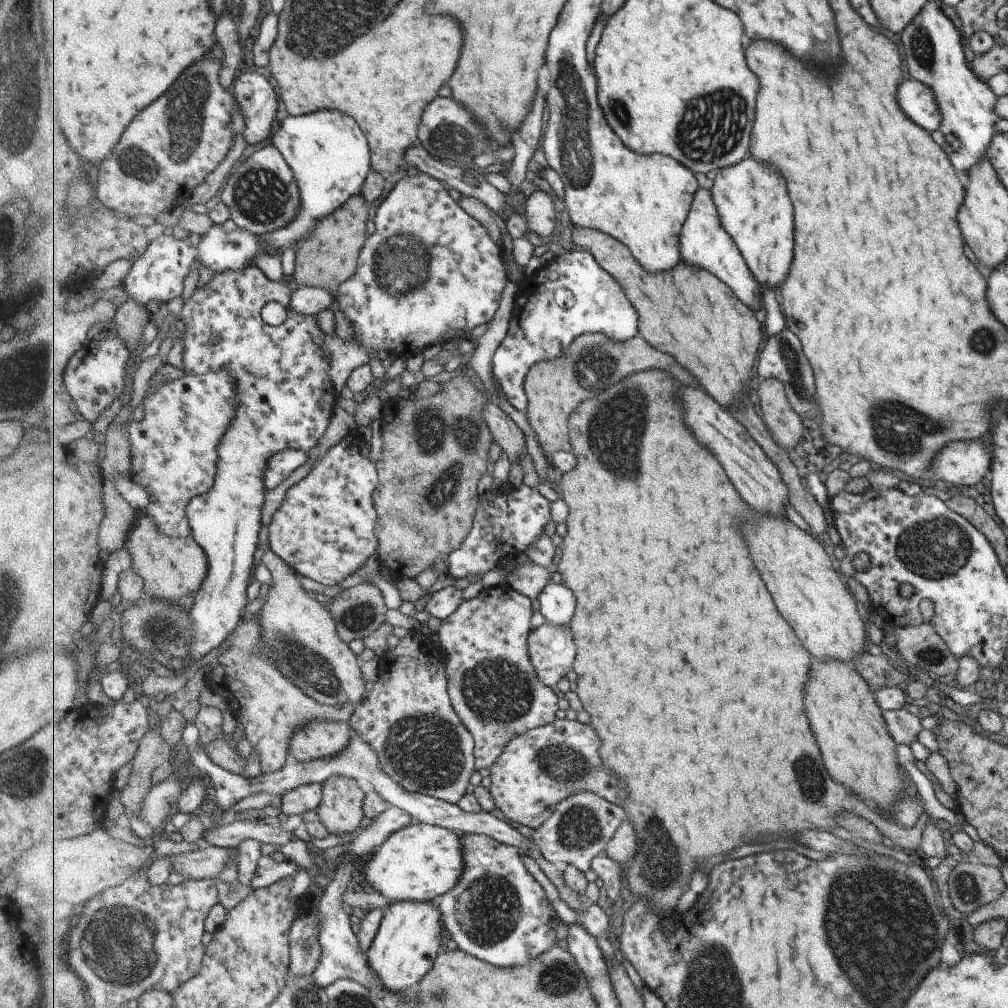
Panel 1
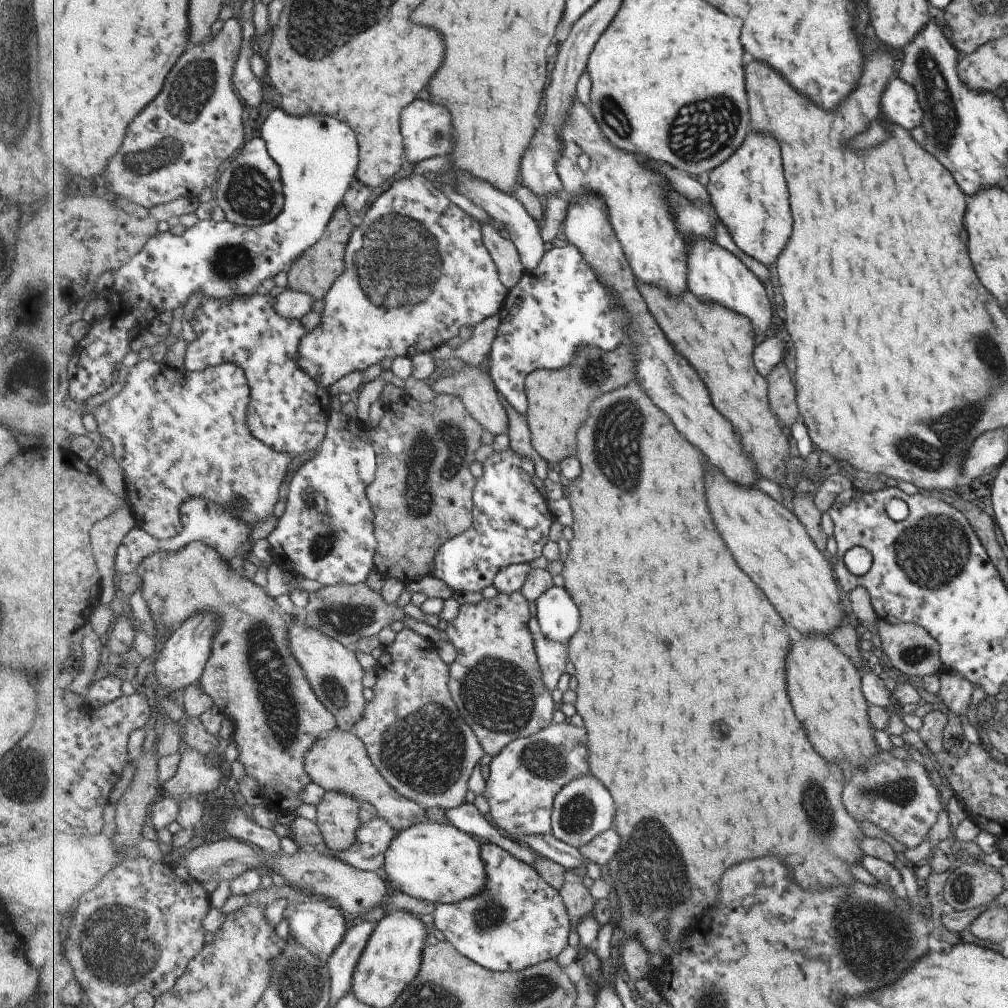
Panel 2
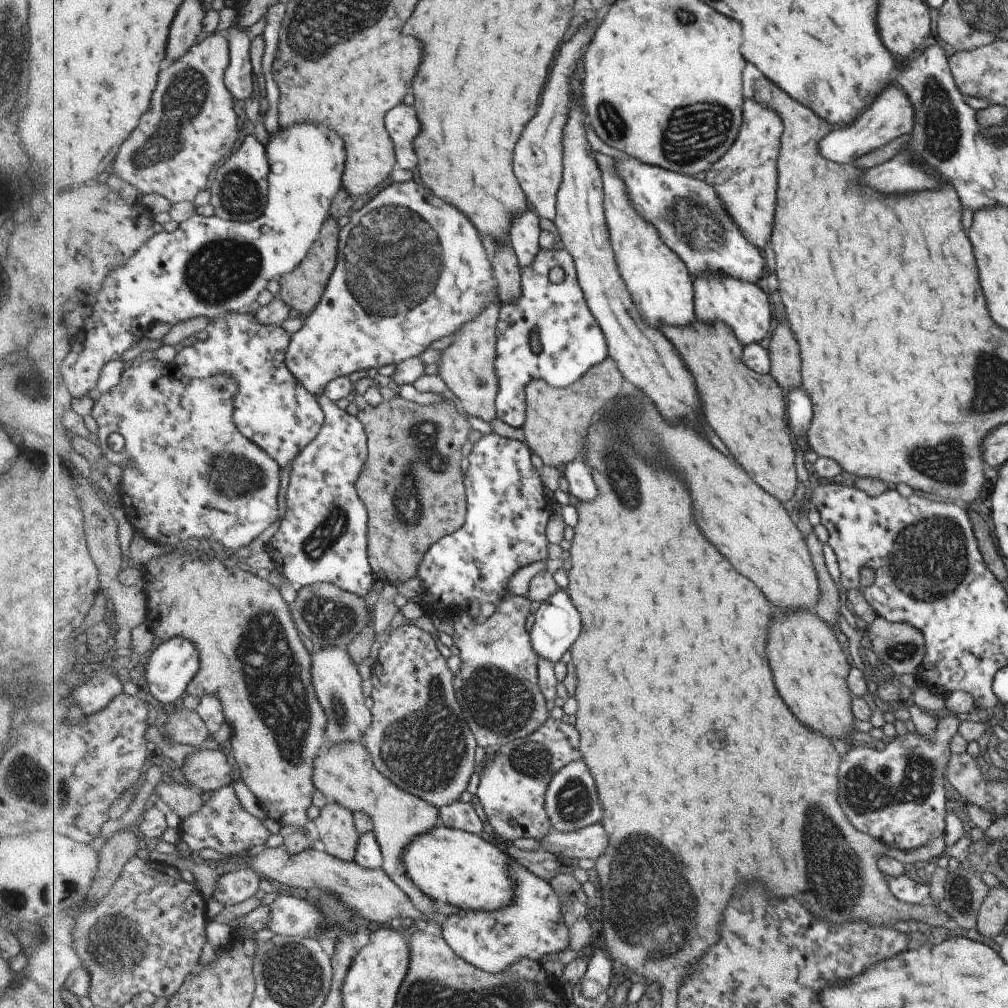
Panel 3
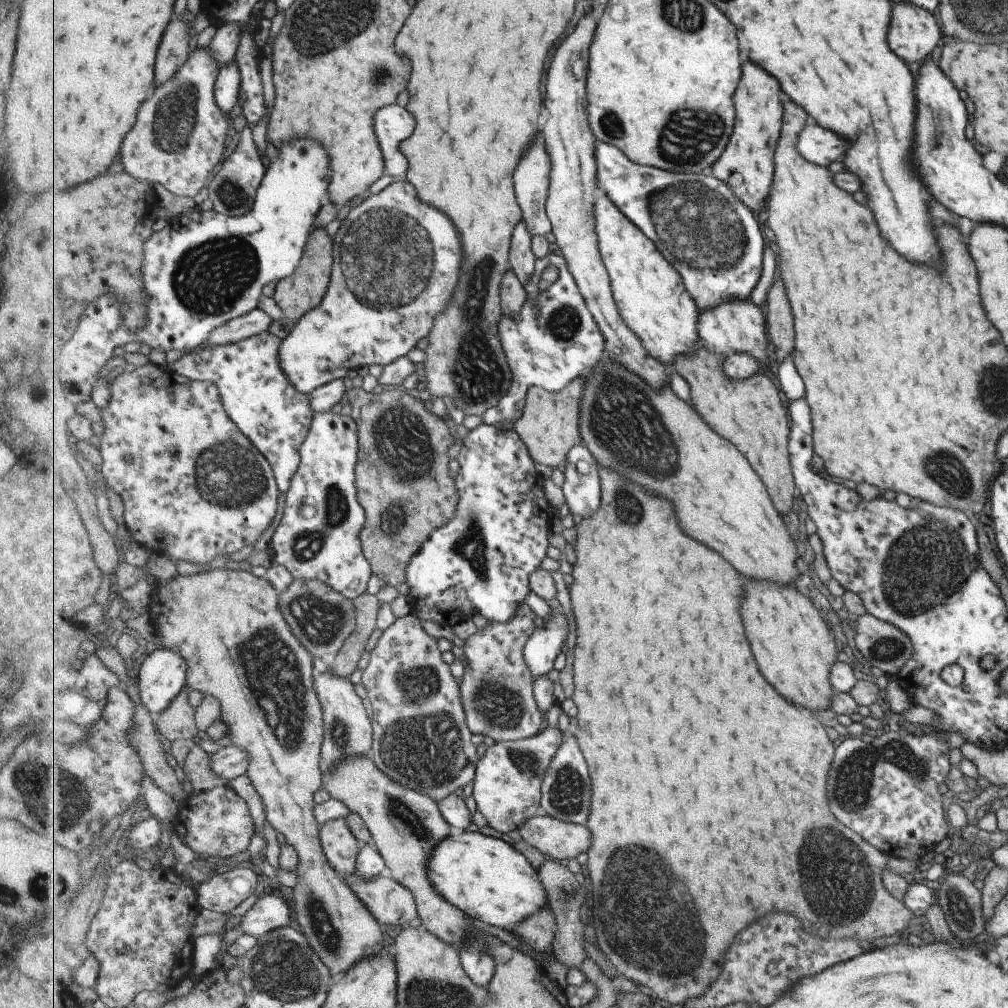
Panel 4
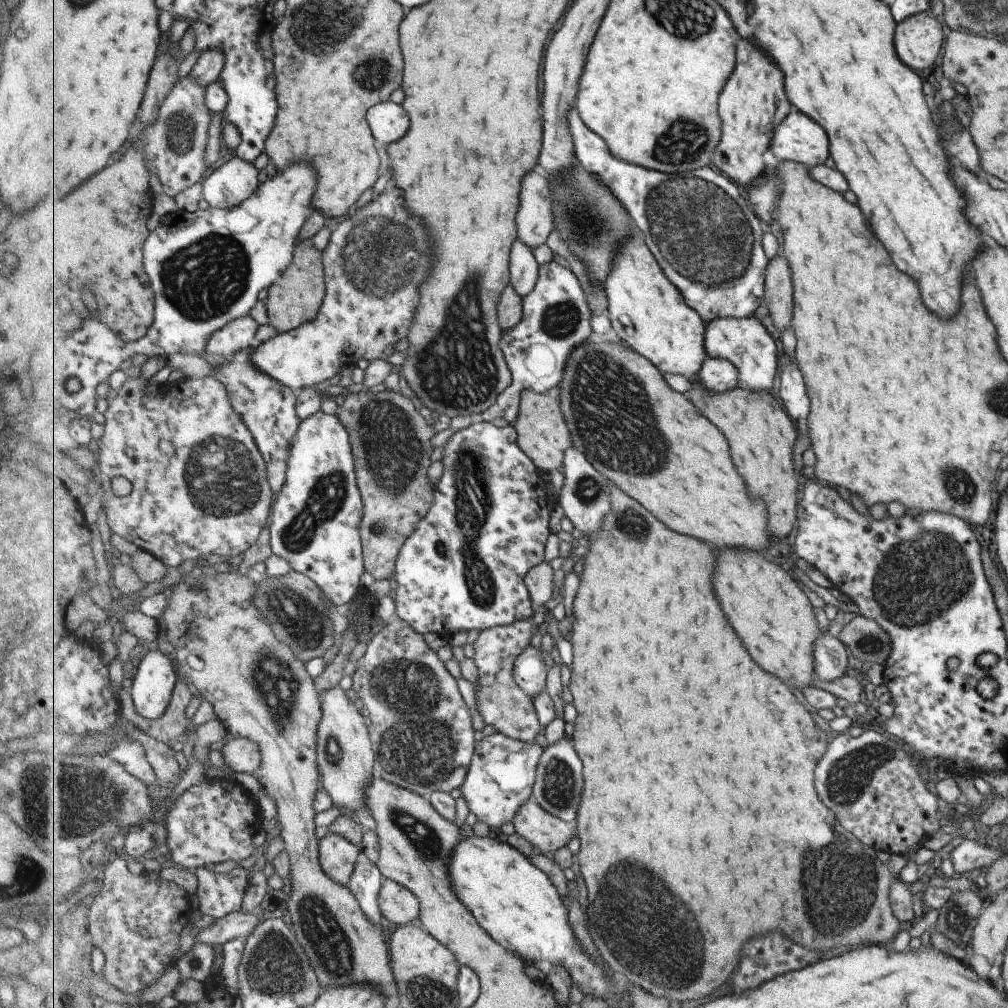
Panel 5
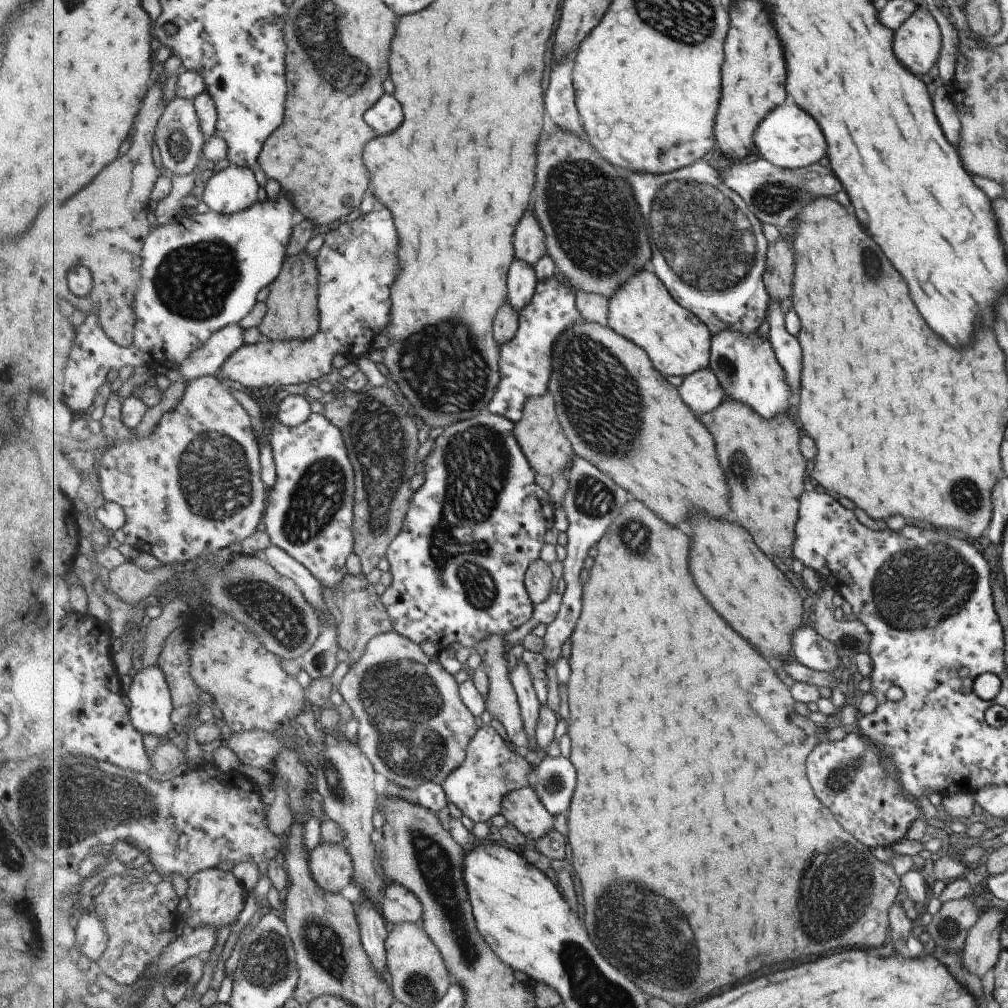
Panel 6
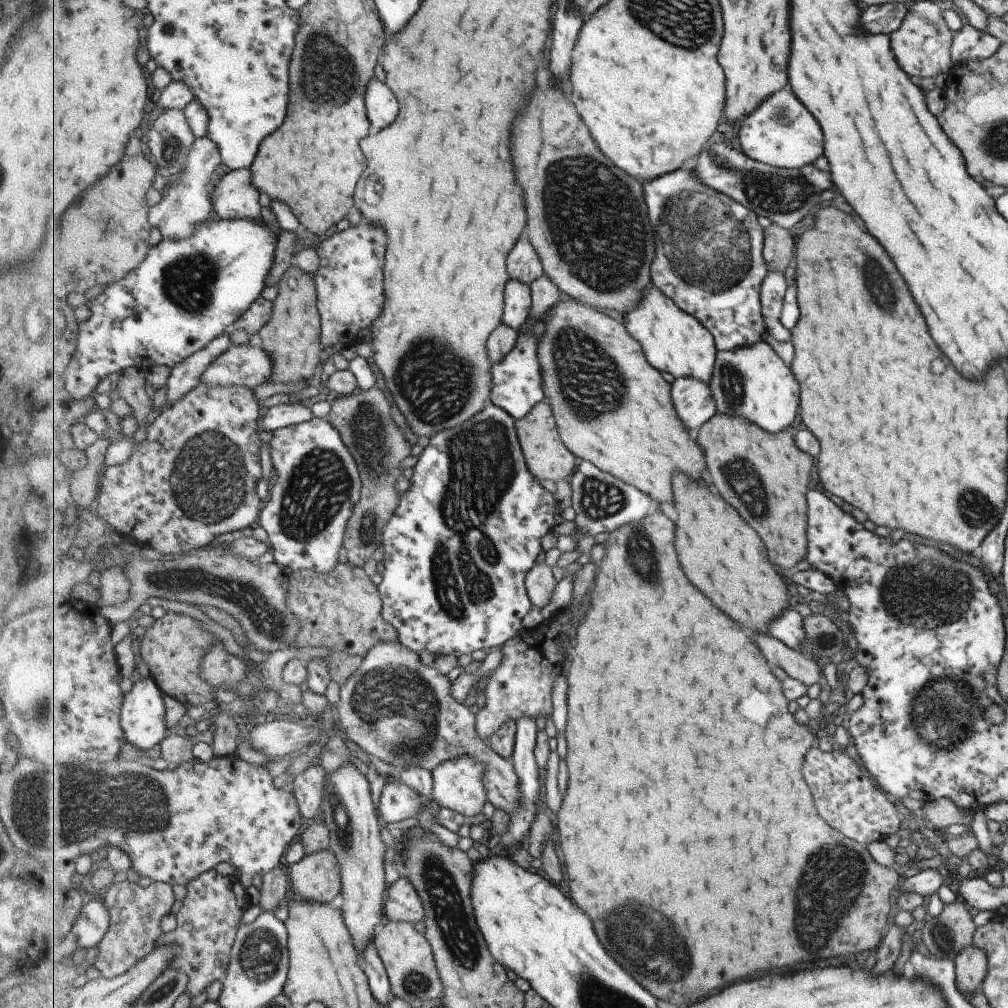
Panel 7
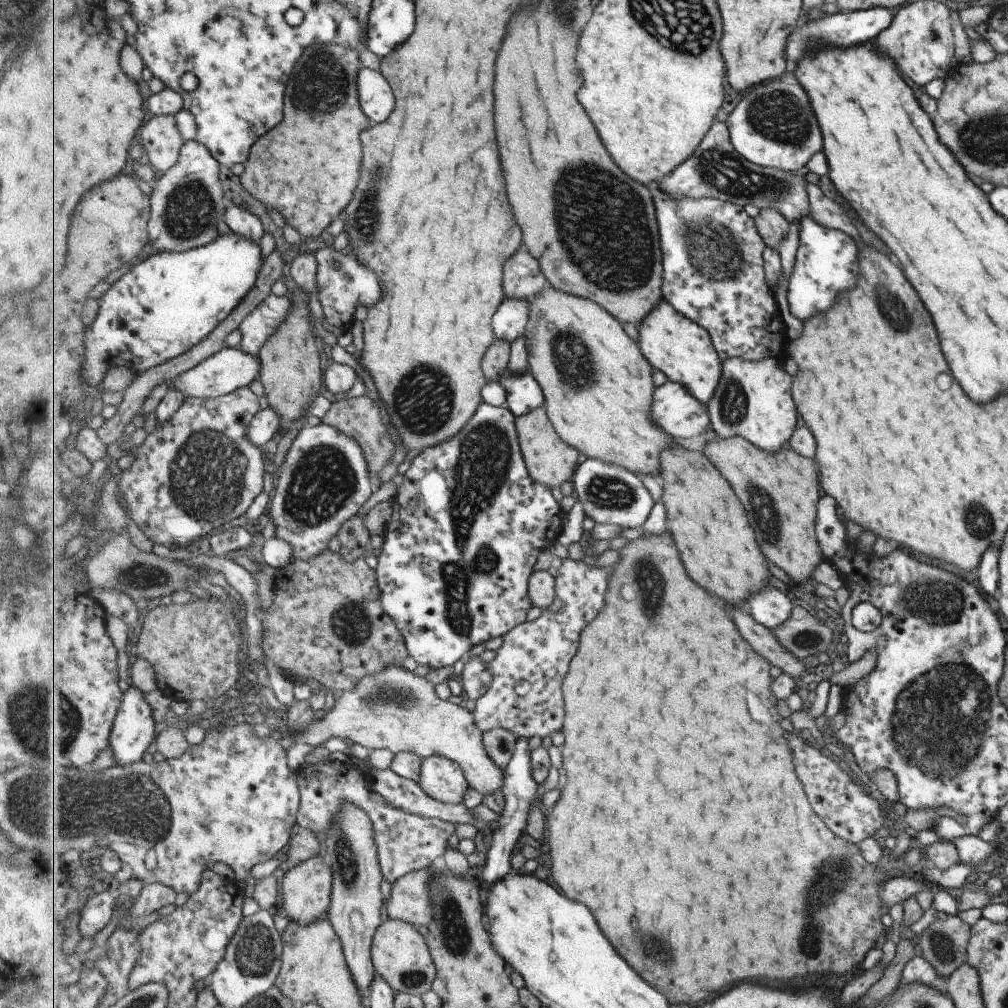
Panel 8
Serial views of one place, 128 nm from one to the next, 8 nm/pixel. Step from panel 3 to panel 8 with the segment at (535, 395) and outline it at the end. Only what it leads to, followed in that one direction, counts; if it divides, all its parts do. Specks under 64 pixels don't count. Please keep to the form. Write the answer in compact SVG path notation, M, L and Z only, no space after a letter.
M545 406L518 417L517 420L518 436L523 456L526 459L526 465L530 475L547 486L563 486L565 482L571 482L578 470L579 451L574 446L569 446L559 436L555 430L554 423L551 422L550 415Z

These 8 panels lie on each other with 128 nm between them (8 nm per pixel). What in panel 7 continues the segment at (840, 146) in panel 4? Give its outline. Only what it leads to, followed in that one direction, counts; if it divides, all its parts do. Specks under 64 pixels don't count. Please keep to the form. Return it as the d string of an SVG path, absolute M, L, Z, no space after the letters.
M787 88L763 102L759 110L740 122L738 140L749 157L786 169L809 166L821 156L821 130L811 112L807 112L805 104L793 94L793 90Z

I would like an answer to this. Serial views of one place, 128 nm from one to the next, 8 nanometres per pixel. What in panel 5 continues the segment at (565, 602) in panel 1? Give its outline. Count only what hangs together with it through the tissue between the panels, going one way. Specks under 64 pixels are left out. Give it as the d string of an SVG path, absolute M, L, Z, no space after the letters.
M527 647L515 661L514 676L519 686L531 694L531 698L547 691L549 668L542 656L543 650L538 647Z

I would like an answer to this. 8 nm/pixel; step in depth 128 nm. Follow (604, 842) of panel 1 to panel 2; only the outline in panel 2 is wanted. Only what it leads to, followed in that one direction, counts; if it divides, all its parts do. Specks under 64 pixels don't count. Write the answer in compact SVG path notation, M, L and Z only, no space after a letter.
M593 774L579 776L573 782L569 782L555 798L551 833L561 842L580 849L581 846L587 846L591 840L595 840L599 834L613 829L616 816L616 802L613 795L609 794L609 789L599 780L595 780Z

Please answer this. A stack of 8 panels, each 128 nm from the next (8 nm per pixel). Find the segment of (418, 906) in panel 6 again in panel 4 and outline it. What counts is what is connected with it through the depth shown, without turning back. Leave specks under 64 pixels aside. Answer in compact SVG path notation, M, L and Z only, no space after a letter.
M385 873L374 880L361 879L359 874L347 876L347 884L358 893L363 904L384 926L403 926L418 916L413 892Z

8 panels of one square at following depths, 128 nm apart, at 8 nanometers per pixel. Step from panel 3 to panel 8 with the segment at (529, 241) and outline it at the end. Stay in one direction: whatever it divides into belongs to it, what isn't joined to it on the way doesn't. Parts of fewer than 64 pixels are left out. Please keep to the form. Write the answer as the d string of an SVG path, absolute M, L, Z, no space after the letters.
M523 298L523 300L507 300L503 304L503 310L499 310L499 314L495 314L495 334L497 338L505 340L505 342L515 342L519 340L523 334L526 334L529 322L529 308L531 308L531 300Z

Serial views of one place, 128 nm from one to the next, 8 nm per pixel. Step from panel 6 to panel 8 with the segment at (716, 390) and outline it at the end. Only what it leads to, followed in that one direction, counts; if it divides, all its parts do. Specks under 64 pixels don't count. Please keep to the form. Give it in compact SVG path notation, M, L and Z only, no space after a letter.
M667 380L655 390L651 414L661 430L667 430L675 438L701 436L711 428L707 404L693 396L681 382Z

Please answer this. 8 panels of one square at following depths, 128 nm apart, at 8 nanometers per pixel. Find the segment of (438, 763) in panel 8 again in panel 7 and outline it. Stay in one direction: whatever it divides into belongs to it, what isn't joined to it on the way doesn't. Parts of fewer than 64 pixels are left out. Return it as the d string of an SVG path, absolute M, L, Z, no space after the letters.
M471 756L443 762L437 769L432 770L435 788L433 788L431 799L439 806L452 810L458 818L470 819L475 815L483 814L483 806L485 806L485 802L489 802L487 800L486 774L487 766Z

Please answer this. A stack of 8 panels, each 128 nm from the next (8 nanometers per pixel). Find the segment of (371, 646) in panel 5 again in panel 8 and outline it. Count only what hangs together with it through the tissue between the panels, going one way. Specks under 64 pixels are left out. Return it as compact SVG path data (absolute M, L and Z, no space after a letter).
M395 664L387 666L373 676L364 677L362 682L355 686L355 690L340 691L332 709L323 718L315 720L305 730L301 730L301 734L294 740L297 743L303 742L315 747L330 738L339 738L343 742L350 740L355 744L360 744L371 751L374 748L375 750L387 749L394 756L415 752L423 760L432 756L447 757L452 761L459 762L470 788L482 796L497 794L499 790L503 790L506 770L501 770L487 754L483 742L484 732L479 728L471 706L465 703L453 704L447 700L439 699L439 696L435 694L435 687L425 676L416 676L412 671L405 670L402 666L395 666Z

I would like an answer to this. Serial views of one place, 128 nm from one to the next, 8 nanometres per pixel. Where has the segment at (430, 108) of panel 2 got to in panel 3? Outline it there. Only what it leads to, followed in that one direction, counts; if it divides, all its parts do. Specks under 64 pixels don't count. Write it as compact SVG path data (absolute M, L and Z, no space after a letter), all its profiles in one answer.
M399 104L395 110L391 110L387 114L387 130L391 130L391 138L395 138L395 154L399 158L397 168L413 170L417 166L413 140L421 132L415 108Z

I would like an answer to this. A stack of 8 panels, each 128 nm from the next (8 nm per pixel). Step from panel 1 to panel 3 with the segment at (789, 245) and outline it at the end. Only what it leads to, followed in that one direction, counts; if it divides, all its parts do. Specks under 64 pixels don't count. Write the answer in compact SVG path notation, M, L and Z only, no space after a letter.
M747 98L743 118L747 118L747 122L743 122L743 130L739 133L735 146L709 170L704 179L718 191L719 198L722 198L731 218L735 219L735 224L739 224L747 240L763 250L773 234L775 206L779 202L778 158L784 124L777 110L767 108L753 98Z

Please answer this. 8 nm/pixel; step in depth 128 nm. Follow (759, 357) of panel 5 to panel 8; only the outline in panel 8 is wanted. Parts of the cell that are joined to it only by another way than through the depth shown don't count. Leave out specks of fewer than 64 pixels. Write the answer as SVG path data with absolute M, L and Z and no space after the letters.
M729 358L723 362L723 378L713 400L709 402L711 429L721 438L743 436L771 454L781 452L789 444L799 422L800 412L794 399L794 376L777 358L747 360Z

